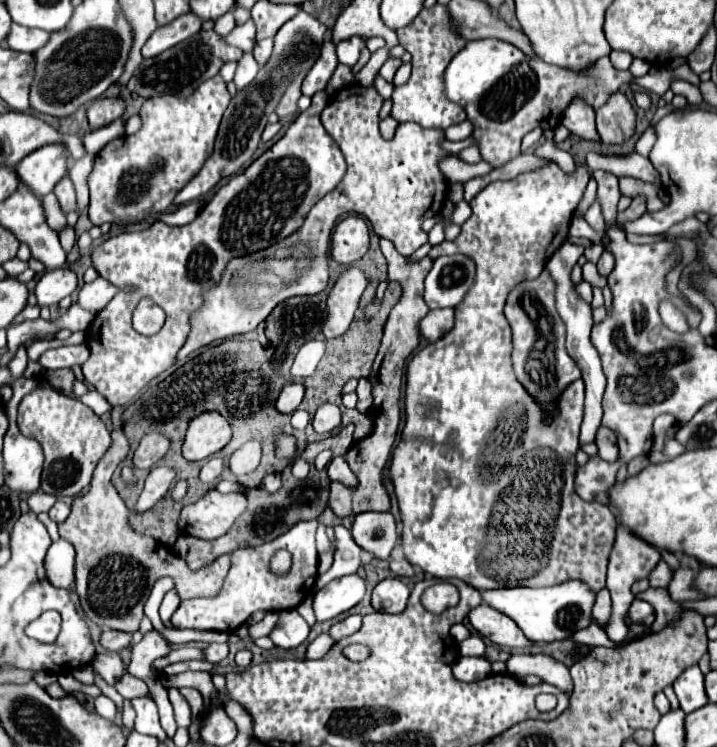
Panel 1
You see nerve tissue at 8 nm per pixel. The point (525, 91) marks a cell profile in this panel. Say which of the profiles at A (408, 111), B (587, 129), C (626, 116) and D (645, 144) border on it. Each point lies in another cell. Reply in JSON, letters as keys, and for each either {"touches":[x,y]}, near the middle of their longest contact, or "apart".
{"A":{"touches":[443,85]},"B":{"touches":[573,99]},"C":{"touches":[606,99]},"D":"apart"}

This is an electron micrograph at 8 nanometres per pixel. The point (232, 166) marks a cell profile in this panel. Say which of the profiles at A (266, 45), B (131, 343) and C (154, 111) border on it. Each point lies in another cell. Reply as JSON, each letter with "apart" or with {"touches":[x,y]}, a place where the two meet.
{"A":{"touches":[270,54]},"B":{"touches":[235,173]},"C":{"touches":[207,157]}}

